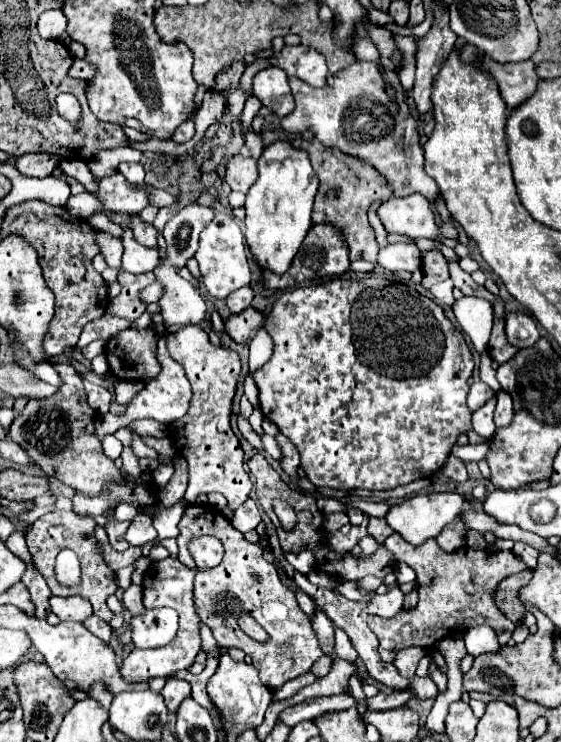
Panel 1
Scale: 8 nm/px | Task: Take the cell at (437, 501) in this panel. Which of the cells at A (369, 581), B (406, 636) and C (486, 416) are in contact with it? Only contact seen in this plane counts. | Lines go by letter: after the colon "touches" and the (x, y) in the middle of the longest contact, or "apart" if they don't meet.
A: apart
B: touches (410, 542)
C: apart

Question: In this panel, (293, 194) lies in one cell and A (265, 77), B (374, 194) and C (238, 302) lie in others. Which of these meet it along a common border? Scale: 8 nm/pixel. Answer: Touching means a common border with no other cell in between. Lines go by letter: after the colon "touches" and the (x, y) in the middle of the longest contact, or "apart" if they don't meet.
A: apart
B: touches (315, 174)
C: apart

